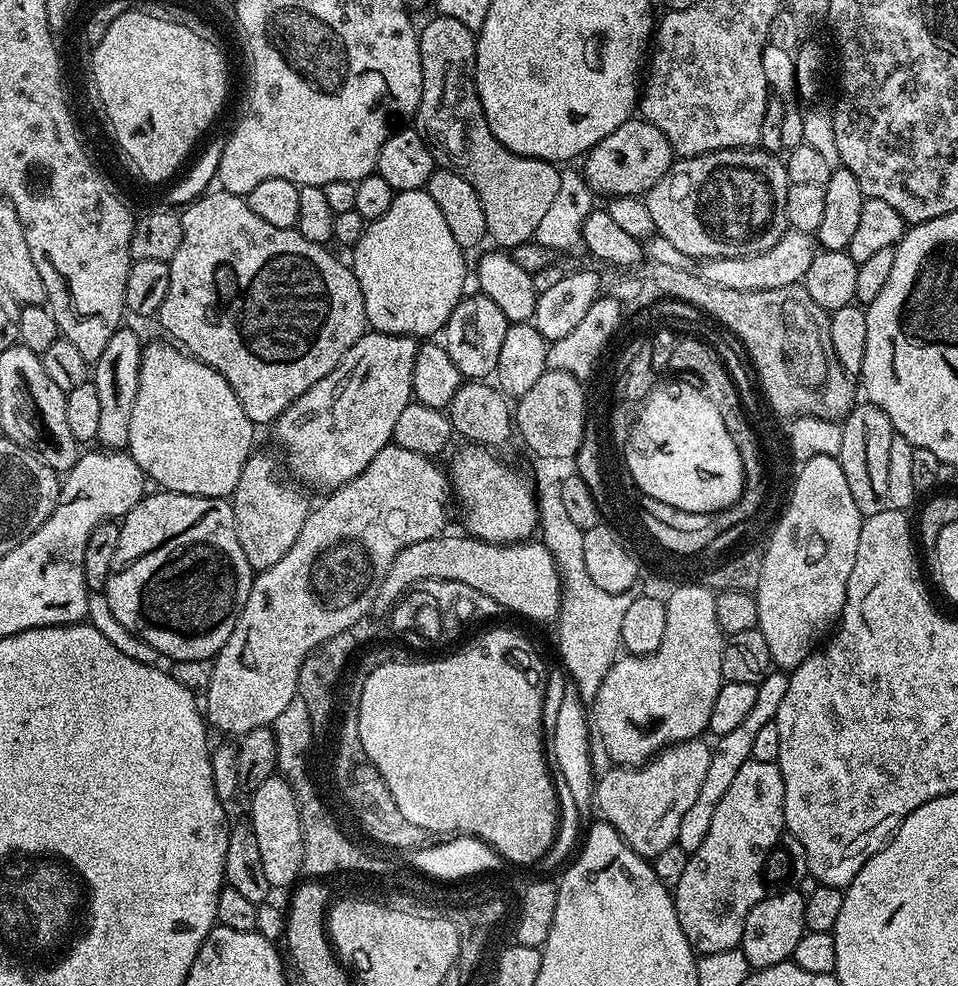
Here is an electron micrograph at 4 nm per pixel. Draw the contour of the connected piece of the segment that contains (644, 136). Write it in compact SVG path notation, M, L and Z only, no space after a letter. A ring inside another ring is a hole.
M630 118L622 122L614 134L606 134L602 142L596 143L582 163L583 176L593 193L602 194L604 198L643 197L672 169L674 153L666 134L662 134L658 126L643 118Z

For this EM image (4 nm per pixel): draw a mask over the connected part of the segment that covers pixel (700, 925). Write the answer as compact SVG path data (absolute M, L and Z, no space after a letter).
M748 760L742 770L738 770L730 790L722 794L722 802L718 802L718 810L714 810L706 839L696 852L689 855L686 870L674 890L678 926L682 926L682 934L686 934L697 953L718 954L722 950L739 948L746 914L750 914L750 910L754 910L756 903L766 895L764 863L768 860L768 851L776 839L776 843L781 839L784 831L784 783L779 763Z

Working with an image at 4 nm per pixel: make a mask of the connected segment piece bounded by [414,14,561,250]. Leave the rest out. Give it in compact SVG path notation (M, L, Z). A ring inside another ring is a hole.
M439 14L425 28L419 29L420 61L422 62L422 98L414 117L414 127L428 143L437 165L466 178L474 186L474 194L482 202L486 214L487 239L504 250L515 250L529 243L538 229L538 222L548 213L557 197L561 169L547 160L535 160L511 152L490 130L476 89L476 38L473 29L462 26L458 18Z

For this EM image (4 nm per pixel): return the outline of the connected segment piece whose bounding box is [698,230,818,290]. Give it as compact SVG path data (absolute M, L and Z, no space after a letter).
M811 232L784 233L770 250L759 252L756 256L718 256L708 258L698 268L703 280L718 286L726 286L730 290L774 290L778 286L790 286L800 284L804 279L806 270L810 270L810 262L814 262L818 251L818 241Z

